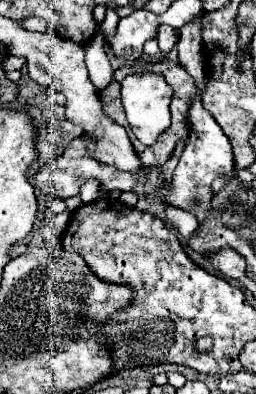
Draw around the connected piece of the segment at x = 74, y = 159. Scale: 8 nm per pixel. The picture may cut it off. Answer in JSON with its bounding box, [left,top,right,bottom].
[34,135,138,199]

